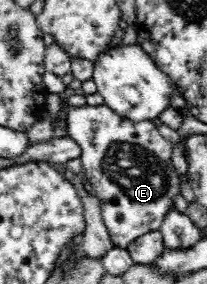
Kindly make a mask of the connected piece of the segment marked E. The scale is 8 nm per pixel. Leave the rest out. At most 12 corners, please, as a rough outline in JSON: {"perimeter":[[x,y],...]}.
{"perimeter":[[63,105],[112,245],[181,194],[153,120]]}

